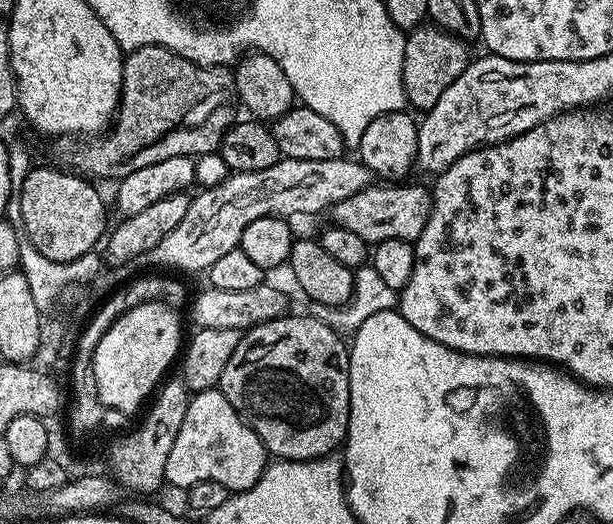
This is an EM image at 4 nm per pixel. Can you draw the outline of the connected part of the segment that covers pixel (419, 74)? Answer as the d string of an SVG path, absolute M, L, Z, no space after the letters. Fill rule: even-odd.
M422 24L408 31L405 39L405 96L414 111L426 112L435 107L443 92L459 79L471 61L471 54L464 41L456 34L441 29L436 24Z

